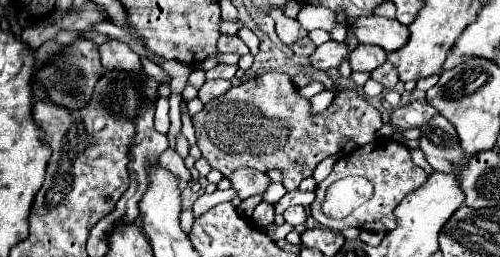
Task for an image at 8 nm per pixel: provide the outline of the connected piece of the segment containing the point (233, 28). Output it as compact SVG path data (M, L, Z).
M235 19L235 21L221 21L219 23L219 33L221 35L237 35L237 31L243 27L243 21L241 19Z

